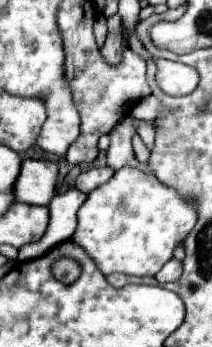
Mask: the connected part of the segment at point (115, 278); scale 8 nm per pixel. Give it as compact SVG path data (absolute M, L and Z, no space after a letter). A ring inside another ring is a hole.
M111 274L107 276L107 280L115 288L123 288L127 284L151 284L153 282L151 278L135 278L135 276L123 276L123 274Z

